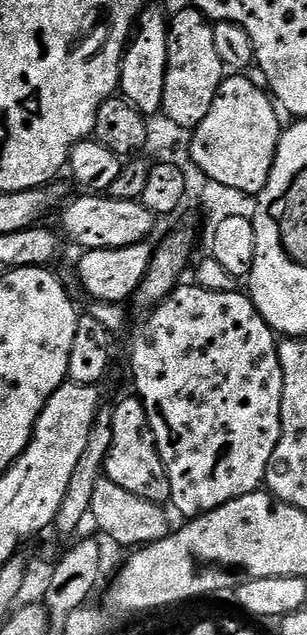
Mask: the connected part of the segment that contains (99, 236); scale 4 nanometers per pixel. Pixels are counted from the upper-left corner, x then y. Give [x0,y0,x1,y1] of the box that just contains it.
[59,195,157,250]

